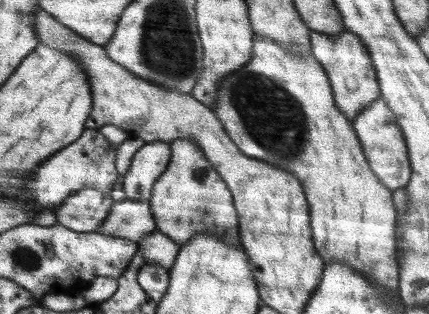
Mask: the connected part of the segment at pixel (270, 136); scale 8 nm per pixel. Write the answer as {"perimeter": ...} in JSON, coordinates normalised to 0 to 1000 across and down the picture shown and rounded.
{"perimeter":[[[594,108],[590,115],[590,178],[569,213],[559,213],[552,226],[541,226],[527,245],[520,245],[508,264],[508,299],[501,303],[494,354],[524,404],[524,417],[534,427],[564,484],[576,497],[587,497],[599,510],[615,510],[639,529],[667,538],[667,545],[685,545],[685,557],[695,557],[695,570],[704,570],[704,583],[713,583],[713,608],[723,608],[723,659],[732,659],[732,774],[741,774],[741,799],[751,799],[751,812],[760,812],[758,841],[779,825],[797,831],[797,838],[816,841],[825,863],[862,885],[872,904],[886,904],[890,917],[900,917],[904,936],[914,936],[918,949],[928,943],[928,850],[923,850],[923,761],[918,761],[918,717],[923,717],[923,662],[918,659],[916,608],[907,596],[881,573],[872,557],[867,535],[860,529],[858,500],[851,494],[841,446],[834,443],[832,420],[825,417],[823,395],[807,366],[797,363],[783,338],[774,296],[774,274],[767,264],[760,226],[751,207],[732,185],[727,169],[688,169],[688,162],[669,162],[657,140],[643,127]]]}

